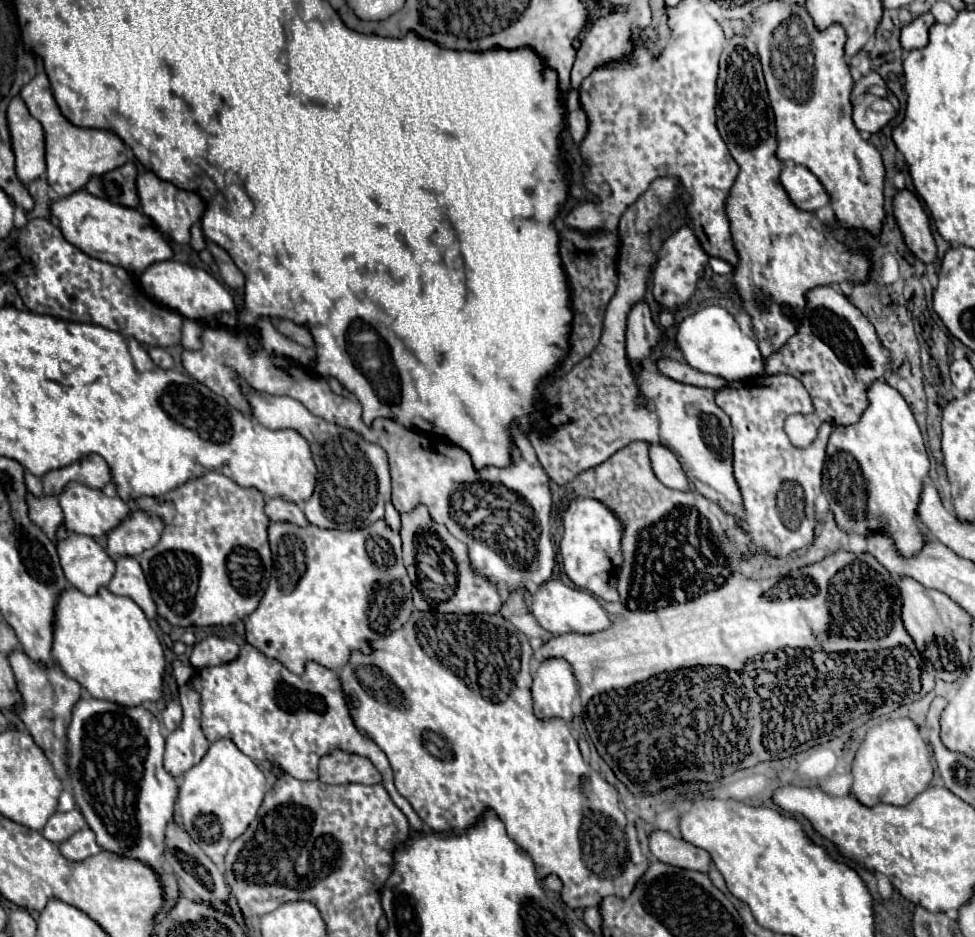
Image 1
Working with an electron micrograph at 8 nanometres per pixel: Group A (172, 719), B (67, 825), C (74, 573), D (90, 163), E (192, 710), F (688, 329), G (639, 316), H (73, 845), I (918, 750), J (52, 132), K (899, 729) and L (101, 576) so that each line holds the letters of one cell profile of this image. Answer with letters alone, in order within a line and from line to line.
A
B
C L
D J
E
F
G
H
I K

